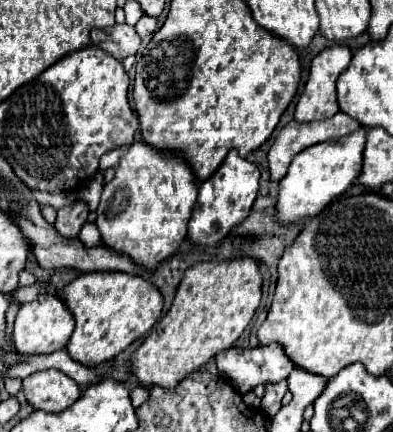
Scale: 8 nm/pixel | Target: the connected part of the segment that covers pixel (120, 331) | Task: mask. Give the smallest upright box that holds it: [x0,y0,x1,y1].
[56,271,164,367]

